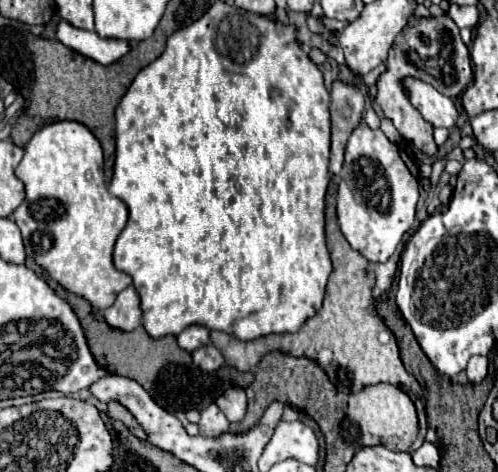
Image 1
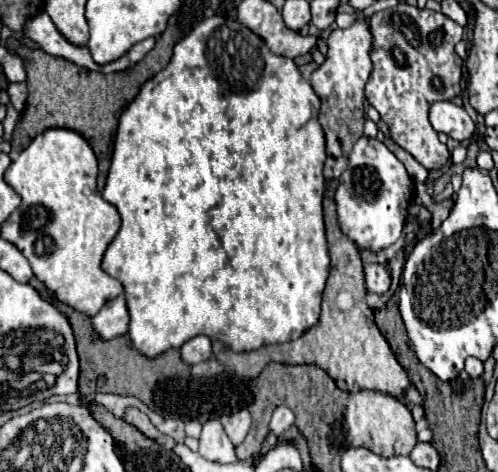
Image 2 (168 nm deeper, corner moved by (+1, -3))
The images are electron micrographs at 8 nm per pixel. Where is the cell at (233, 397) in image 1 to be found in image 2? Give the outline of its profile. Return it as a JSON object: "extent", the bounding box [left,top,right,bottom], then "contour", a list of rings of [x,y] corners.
{"extent":[220,409,252,445],"contour":[[[240,409],[238,413],[224,415],[224,417],[220,417],[220,421],[222,421],[222,425],[224,425],[226,435],[230,437],[230,441],[232,441],[234,445],[240,445],[240,443],[244,441],[246,433],[248,433],[248,429],[250,429],[250,423],[252,423],[248,409]]]}

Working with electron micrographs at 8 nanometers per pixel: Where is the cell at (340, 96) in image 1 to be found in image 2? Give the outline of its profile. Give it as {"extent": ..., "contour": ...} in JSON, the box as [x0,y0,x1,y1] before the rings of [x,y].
{"extent":[310,17,372,179],"contour":[[[362,17],[348,29],[330,31],[330,35],[326,37],[326,45],[328,45],[326,59],[320,67],[312,71],[310,85],[322,103],[318,119],[326,137],[326,155],[328,155],[324,163],[326,179],[334,179],[340,177],[340,173],[346,169],[352,145],[356,143],[356,139],[362,137],[362,125],[366,121],[362,109],[364,85],[372,71],[372,61],[370,61],[372,33],[368,31],[368,19]]]}

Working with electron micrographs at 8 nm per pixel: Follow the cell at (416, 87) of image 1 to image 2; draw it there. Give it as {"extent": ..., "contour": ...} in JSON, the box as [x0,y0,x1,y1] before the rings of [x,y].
{"extent":[430,101,476,141],"contour":[[[450,101],[432,103],[430,107],[430,123],[436,131],[448,133],[456,141],[466,141],[474,135],[476,125],[464,107],[458,107]]]}

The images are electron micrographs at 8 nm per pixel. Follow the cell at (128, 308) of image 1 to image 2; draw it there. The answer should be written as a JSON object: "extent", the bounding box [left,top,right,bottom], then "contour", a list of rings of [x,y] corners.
{"extent":[92,297,128,341],"contour":[[[116,297],[108,301],[94,317],[92,317],[92,327],[100,335],[100,339],[108,341],[114,337],[120,337],[128,331],[128,309],[124,297]]]}

